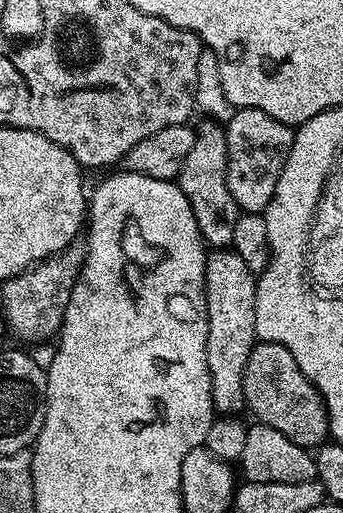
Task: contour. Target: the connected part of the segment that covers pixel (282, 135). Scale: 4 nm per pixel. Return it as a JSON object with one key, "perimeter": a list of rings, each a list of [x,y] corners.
{"perimeter":[[[239,107],[230,122],[225,124],[225,129],[228,189],[232,189],[232,197],[236,197],[239,212],[265,212],[266,206],[272,201],[272,193],[276,193],[276,181],[280,181],[280,173],[288,161],[295,128],[276,121],[276,117],[268,117],[268,113],[260,109]]]}

